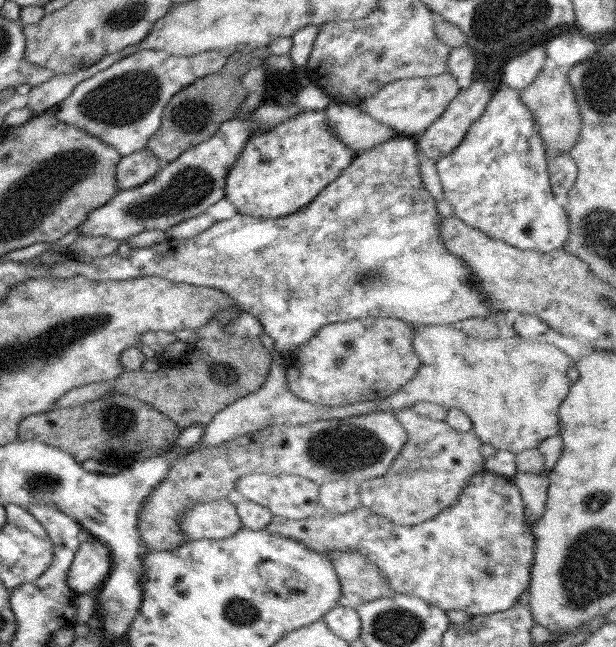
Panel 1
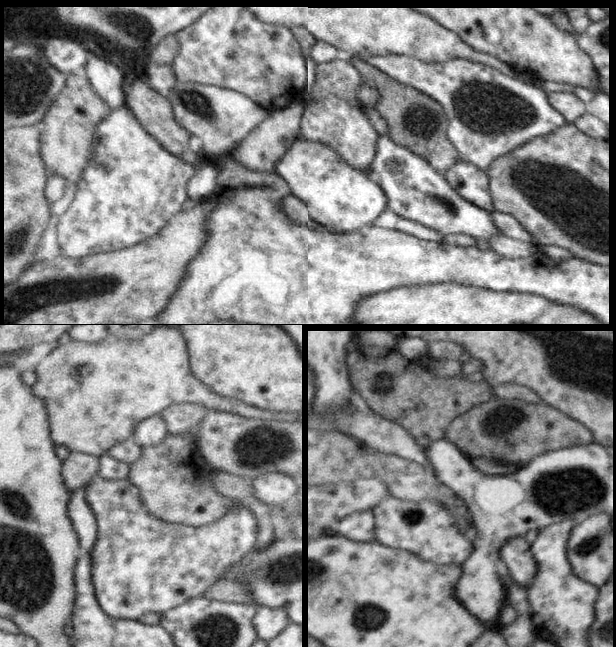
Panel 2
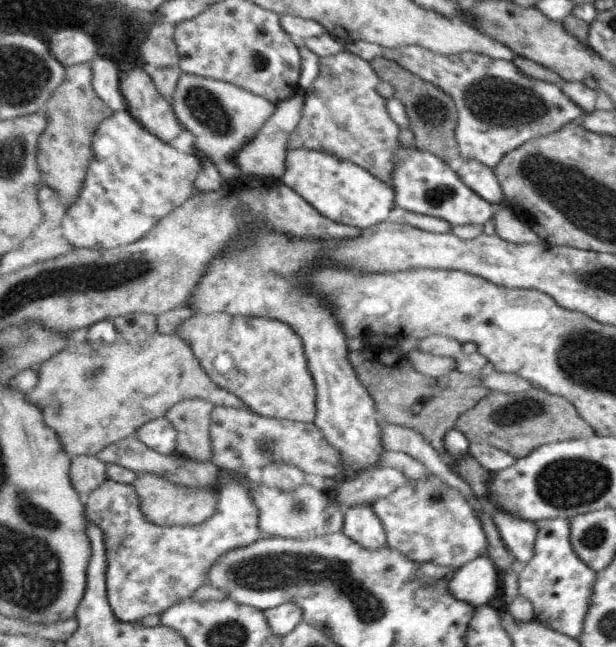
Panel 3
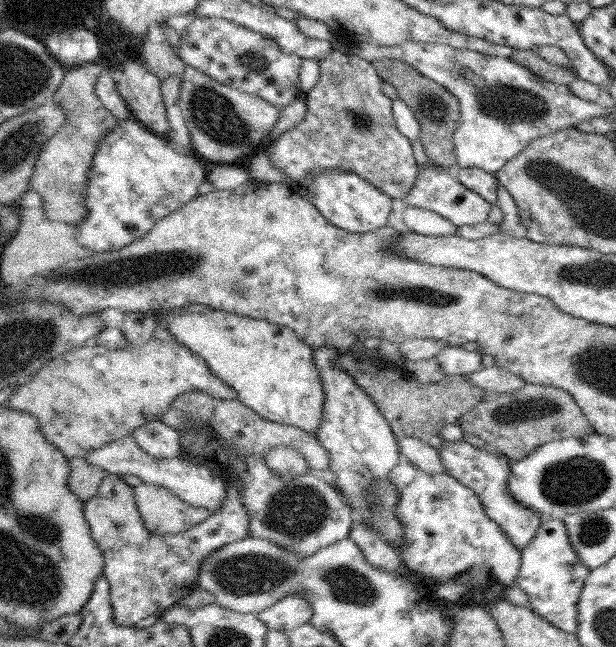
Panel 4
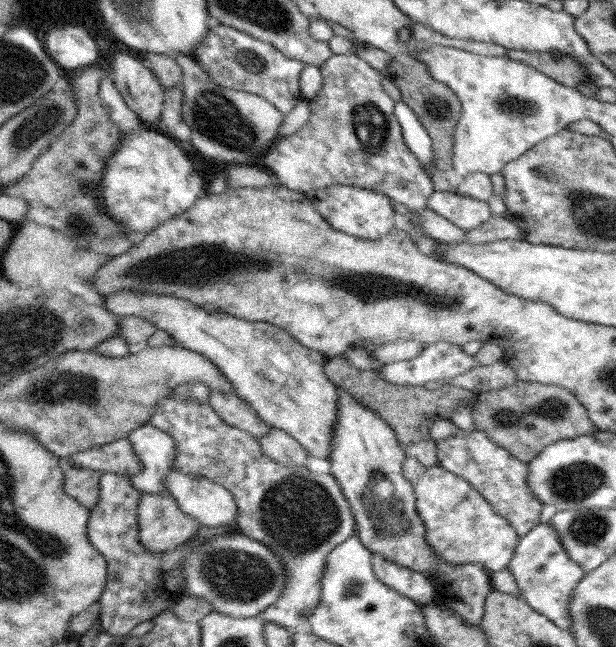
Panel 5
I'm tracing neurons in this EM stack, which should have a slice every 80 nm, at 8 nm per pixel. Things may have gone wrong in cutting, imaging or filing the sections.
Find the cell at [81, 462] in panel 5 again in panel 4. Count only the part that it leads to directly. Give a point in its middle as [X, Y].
[197, 484]

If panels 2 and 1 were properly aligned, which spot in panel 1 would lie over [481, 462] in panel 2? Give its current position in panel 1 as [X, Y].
[130, 455]

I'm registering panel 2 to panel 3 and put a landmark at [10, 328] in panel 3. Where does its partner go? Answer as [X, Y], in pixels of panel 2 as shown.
[4, 329]

